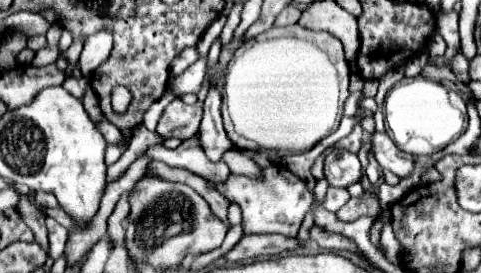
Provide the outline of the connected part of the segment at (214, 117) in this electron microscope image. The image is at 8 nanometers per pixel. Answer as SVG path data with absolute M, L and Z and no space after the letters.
M219 78L209 88L209 94L205 98L205 112L203 120L197 132L199 146L207 154L211 162L221 162L223 154L233 148L233 142L229 140L223 122L221 122L221 92L219 92Z

